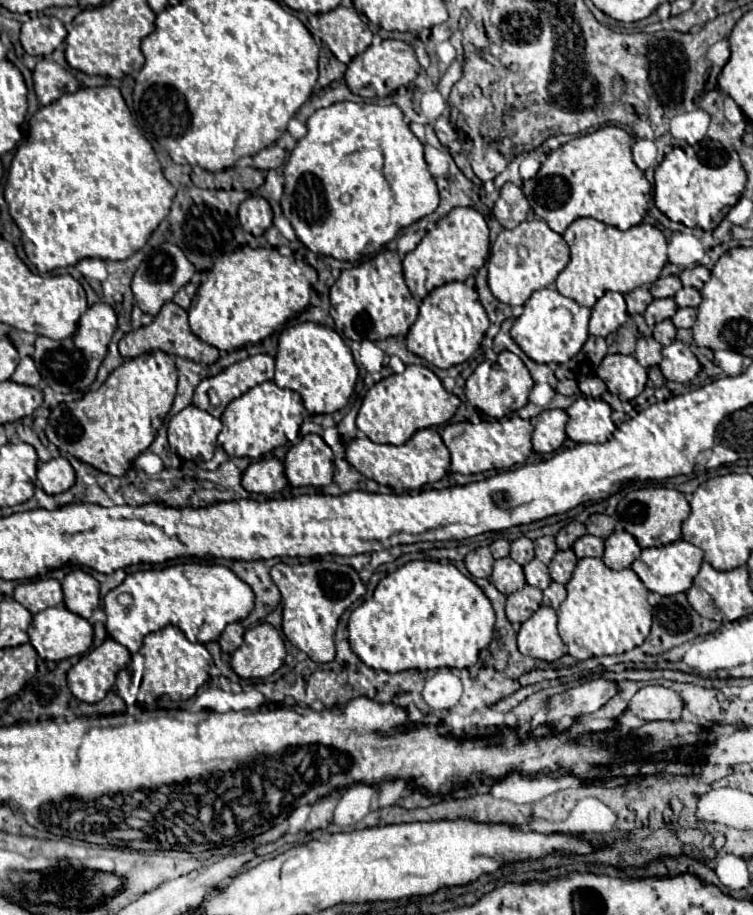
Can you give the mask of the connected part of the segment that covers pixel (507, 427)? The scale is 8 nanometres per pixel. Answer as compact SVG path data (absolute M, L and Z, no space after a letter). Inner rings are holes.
M519 416L503 418L501 422L447 424L441 430L441 438L451 452L451 472L459 472L459 474L507 470L515 464L525 462L525 458L533 450L531 448L531 434L533 434L533 426L529 424L529 420L523 420Z

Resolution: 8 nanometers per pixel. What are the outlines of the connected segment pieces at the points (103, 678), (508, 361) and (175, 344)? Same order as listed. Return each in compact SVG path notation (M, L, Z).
M107 638L101 646L83 654L69 670L67 684L75 698L95 704L113 688L117 672L129 662L131 654L125 646Z
M503 350L495 364L485 360L473 370L473 374L467 378L465 383L465 396L467 402L475 406L477 410L481 410L483 414L491 418L503 418L527 404L527 396L531 388L533 388L533 380L525 364L521 362L521 358L509 350Z
M175 302L163 304L161 312L153 318L153 322L149 326L141 326L139 330L131 330L119 340L119 352L121 352L123 358L133 358L133 356L145 354L149 350L163 350L163 352L167 352L171 356L183 356L183 358L189 358L189 360L193 360L197 364L213 364L219 358L217 348L205 344L203 340L199 340L189 330L187 312L181 306L177 306Z

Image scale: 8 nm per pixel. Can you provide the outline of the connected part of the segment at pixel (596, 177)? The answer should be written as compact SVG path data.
M605 126L565 142L551 152L537 176L523 184L523 194L537 218L547 222L557 234L563 234L573 220L583 216L591 216L619 230L629 230L647 212L651 184L631 158L631 136L619 126Z

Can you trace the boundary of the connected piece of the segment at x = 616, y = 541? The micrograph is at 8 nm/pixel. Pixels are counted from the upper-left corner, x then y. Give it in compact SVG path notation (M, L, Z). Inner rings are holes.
M615 530L605 540L603 562L611 570L623 570L623 568L629 568L633 564L633 560L639 558L639 554L641 554L641 548L635 542L635 538L631 534L627 534L625 530Z

